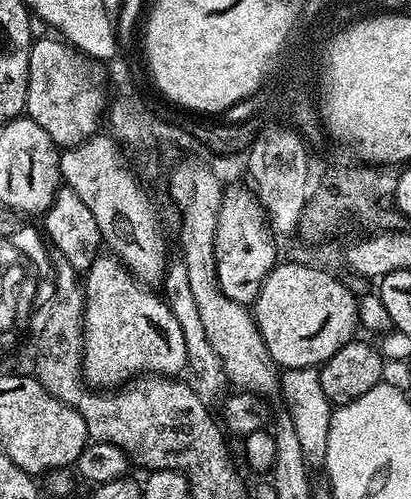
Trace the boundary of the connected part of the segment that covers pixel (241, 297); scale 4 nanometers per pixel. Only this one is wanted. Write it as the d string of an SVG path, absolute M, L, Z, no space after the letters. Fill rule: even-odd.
M234 184L223 191L214 249L218 267L218 289L228 298L232 298L232 302L250 306L258 299L258 292L279 256L274 249L275 237L268 223L267 213L256 199L255 193L247 188Z

